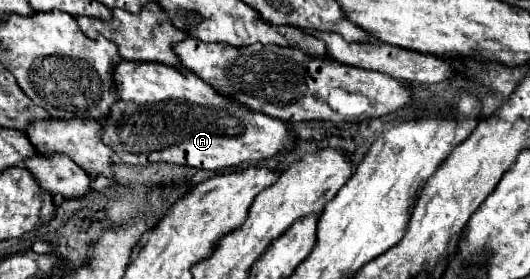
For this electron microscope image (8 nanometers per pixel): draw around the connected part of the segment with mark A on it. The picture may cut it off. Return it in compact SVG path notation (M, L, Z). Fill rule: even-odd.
M122 60L114 68L114 84L118 102L110 108L110 114L100 120L100 138L104 138L104 144L108 144L124 164L146 166L148 160L184 164L202 170L222 170L240 164L256 164L280 150L294 148L294 134L288 132L288 126L282 120L264 116L262 112L252 112L250 108L220 96L212 86L182 66L168 68L166 64L132 64Z

